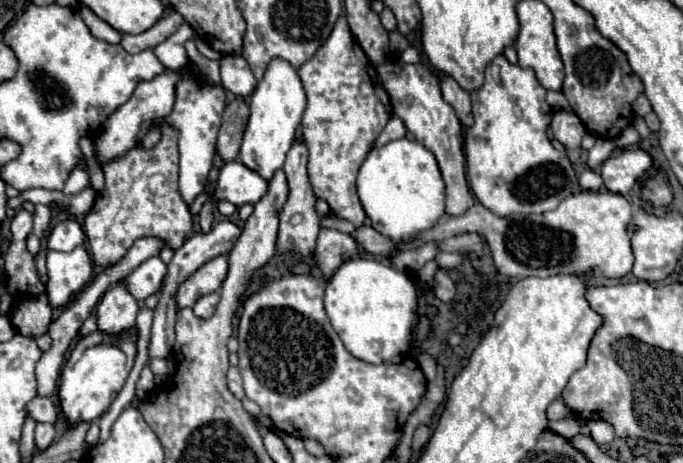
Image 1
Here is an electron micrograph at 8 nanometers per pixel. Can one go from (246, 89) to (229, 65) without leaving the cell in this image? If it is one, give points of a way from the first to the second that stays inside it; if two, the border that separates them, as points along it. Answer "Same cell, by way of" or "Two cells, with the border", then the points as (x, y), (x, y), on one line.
Same cell, by way of (235, 72)

